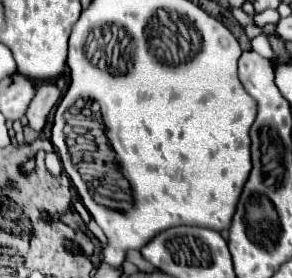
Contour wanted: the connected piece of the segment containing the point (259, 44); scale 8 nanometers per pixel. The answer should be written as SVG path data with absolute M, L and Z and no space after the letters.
M262 32L260 36L256 36L252 42L254 42L254 50L256 50L258 54L262 54L262 56L274 60L274 52L272 52L272 48L268 46L268 36L266 36L264 32Z

